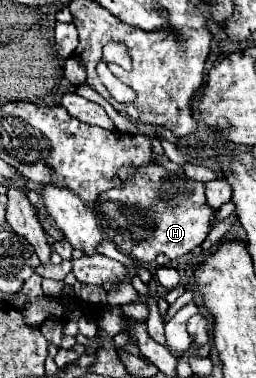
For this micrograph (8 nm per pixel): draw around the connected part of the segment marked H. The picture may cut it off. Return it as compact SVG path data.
M156 162L138 168L120 168L116 176L122 180L122 186L102 192L94 202L94 214L98 216L98 226L104 236L112 240L122 254L138 262L152 262L158 254L166 254L170 260L176 260L206 240L218 210L208 206L204 182L194 182L188 176L180 178L176 172L170 172Z

